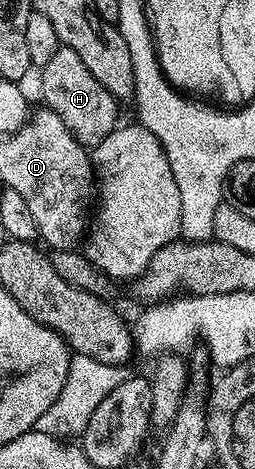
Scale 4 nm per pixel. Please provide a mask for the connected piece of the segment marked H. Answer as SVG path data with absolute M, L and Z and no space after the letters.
M59 46L56 54L52 54L50 61L41 68L40 76L42 76L42 96L46 99L43 100L45 107L57 114L60 122L68 126L70 133L83 146L104 142L104 138L108 138L108 134L112 134L112 130L119 127L119 101L115 100L112 94L108 94L108 90L104 90L104 86L96 82L96 78L92 78L92 73L88 71L88 66L84 66L84 62L80 62L76 50Z

